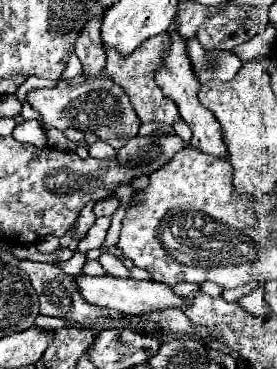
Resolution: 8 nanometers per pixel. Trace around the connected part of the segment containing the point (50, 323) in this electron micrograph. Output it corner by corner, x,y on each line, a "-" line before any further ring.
42,314
37,316
34,324
49,329
59,329
67,326
65,321
63,321
61,318
43,316

